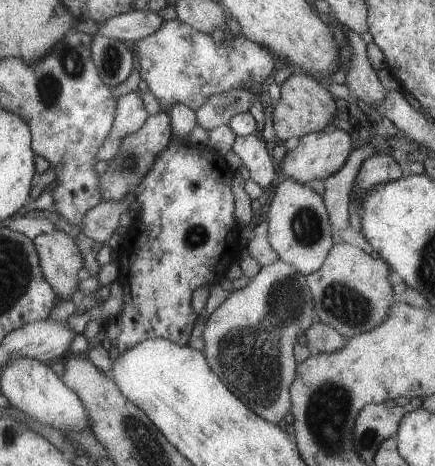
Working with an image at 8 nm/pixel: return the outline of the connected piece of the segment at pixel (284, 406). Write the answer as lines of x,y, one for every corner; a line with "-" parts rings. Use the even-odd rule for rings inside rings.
278,259
271,265
262,266
259,273
250,278
245,287
233,290
229,298
212,311
203,331
203,351
213,373
219,376
236,398
250,407
260,418
278,424
290,414
292,406
290,385
295,379
298,364
294,356
297,337
305,333
316,320
306,275

